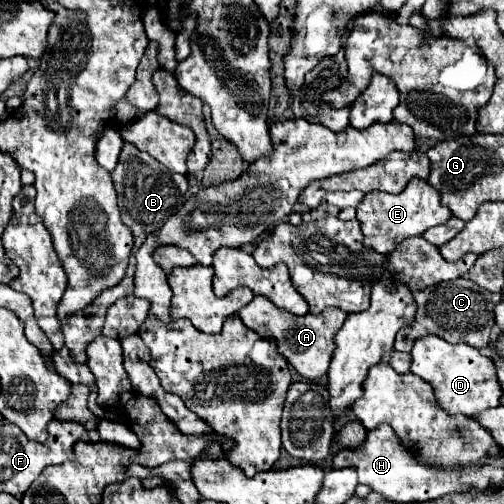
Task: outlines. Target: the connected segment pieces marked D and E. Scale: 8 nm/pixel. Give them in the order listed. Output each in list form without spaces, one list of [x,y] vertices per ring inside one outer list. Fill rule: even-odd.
[[[437,336],[419,338],[411,350],[413,364],[411,372],[429,382],[435,390],[435,398],[441,408],[449,414],[475,414],[499,406],[501,386],[497,382],[495,364],[489,356],[483,356],[469,344],[449,344]]]
[[[413,178],[401,194],[387,194],[387,192],[371,192],[365,194],[357,208],[357,220],[361,222],[363,230],[363,246],[377,250],[379,254],[393,252],[405,238],[421,236],[425,230],[445,224],[451,218],[451,212],[441,206],[437,190],[429,186],[421,178]]]

